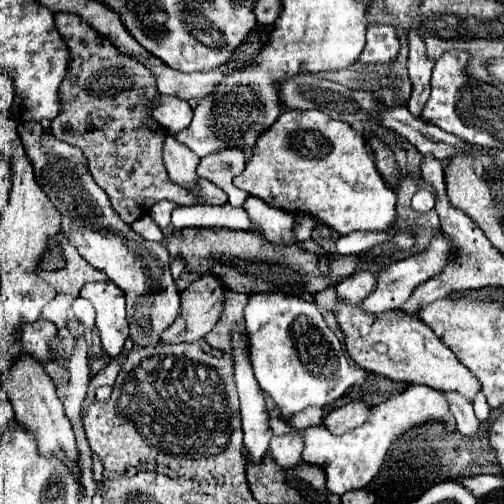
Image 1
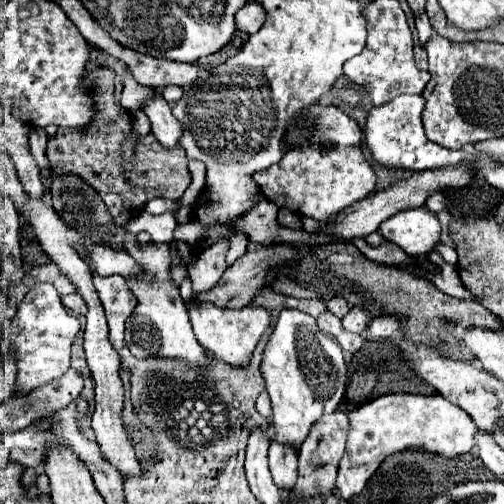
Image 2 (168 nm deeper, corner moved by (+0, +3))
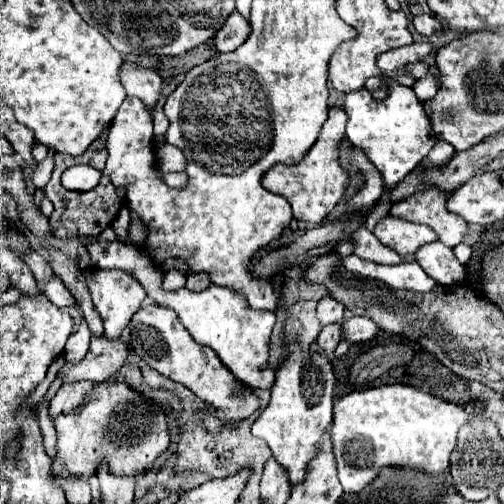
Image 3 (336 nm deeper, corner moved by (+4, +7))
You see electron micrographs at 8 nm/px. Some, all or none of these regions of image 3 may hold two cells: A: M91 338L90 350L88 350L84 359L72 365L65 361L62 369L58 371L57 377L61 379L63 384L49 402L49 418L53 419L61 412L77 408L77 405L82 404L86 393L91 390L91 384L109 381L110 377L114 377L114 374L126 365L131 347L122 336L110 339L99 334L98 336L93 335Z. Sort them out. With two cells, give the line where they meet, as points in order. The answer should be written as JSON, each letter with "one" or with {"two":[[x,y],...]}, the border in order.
{"A":{"two":[[63,383],[86,379],[90,384]]}}

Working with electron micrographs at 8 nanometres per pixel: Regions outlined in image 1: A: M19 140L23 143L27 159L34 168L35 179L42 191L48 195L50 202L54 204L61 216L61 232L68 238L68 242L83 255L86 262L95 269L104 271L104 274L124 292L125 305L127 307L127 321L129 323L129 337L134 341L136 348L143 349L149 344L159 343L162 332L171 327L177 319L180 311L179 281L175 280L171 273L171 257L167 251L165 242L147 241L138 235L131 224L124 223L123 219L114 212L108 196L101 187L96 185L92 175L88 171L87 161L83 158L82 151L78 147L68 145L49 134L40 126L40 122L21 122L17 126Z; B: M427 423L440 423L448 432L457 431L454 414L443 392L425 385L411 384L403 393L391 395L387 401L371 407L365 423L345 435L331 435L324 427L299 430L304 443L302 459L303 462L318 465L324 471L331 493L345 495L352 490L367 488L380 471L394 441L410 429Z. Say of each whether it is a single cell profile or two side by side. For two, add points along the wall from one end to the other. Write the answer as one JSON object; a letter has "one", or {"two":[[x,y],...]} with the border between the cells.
{"A":"one","B":"one"}

